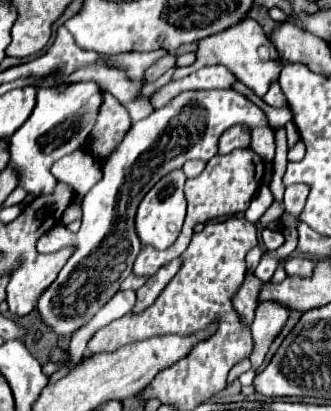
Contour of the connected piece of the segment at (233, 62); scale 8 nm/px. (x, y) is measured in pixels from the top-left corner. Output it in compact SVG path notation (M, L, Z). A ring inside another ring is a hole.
M249 17L241 19L237 25L229 27L229 29L223 29L215 35L209 35L205 39L201 39L197 43L197 61L193 65L188 67L178 68L172 80L183 78L201 67L207 67L207 65L225 65L229 67L237 79L241 83L245 83L247 87L251 87L259 97L263 97L267 91L269 91L269 85L271 81L275 81L281 73L281 57L277 55L273 43L269 41L269 37L265 35L265 31L261 29L261 25Z

